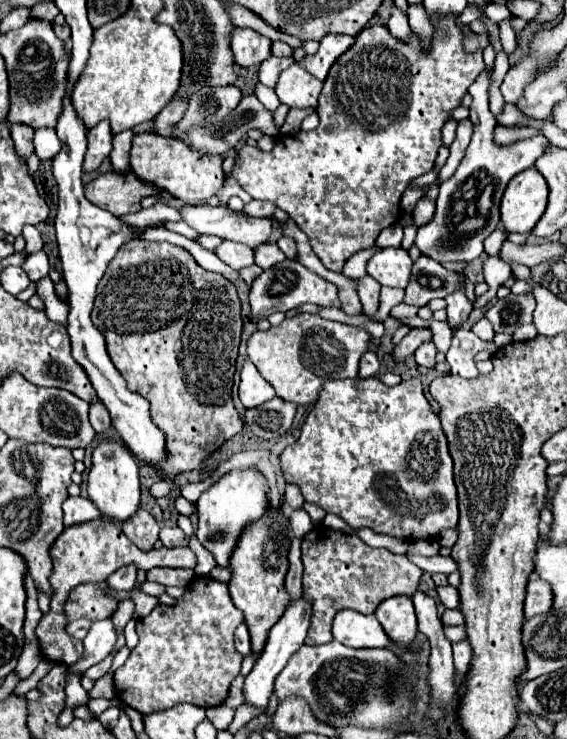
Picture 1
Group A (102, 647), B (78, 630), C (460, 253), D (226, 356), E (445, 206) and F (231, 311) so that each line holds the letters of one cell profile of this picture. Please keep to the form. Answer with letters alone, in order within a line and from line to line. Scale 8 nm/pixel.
A
B
C E
D F

